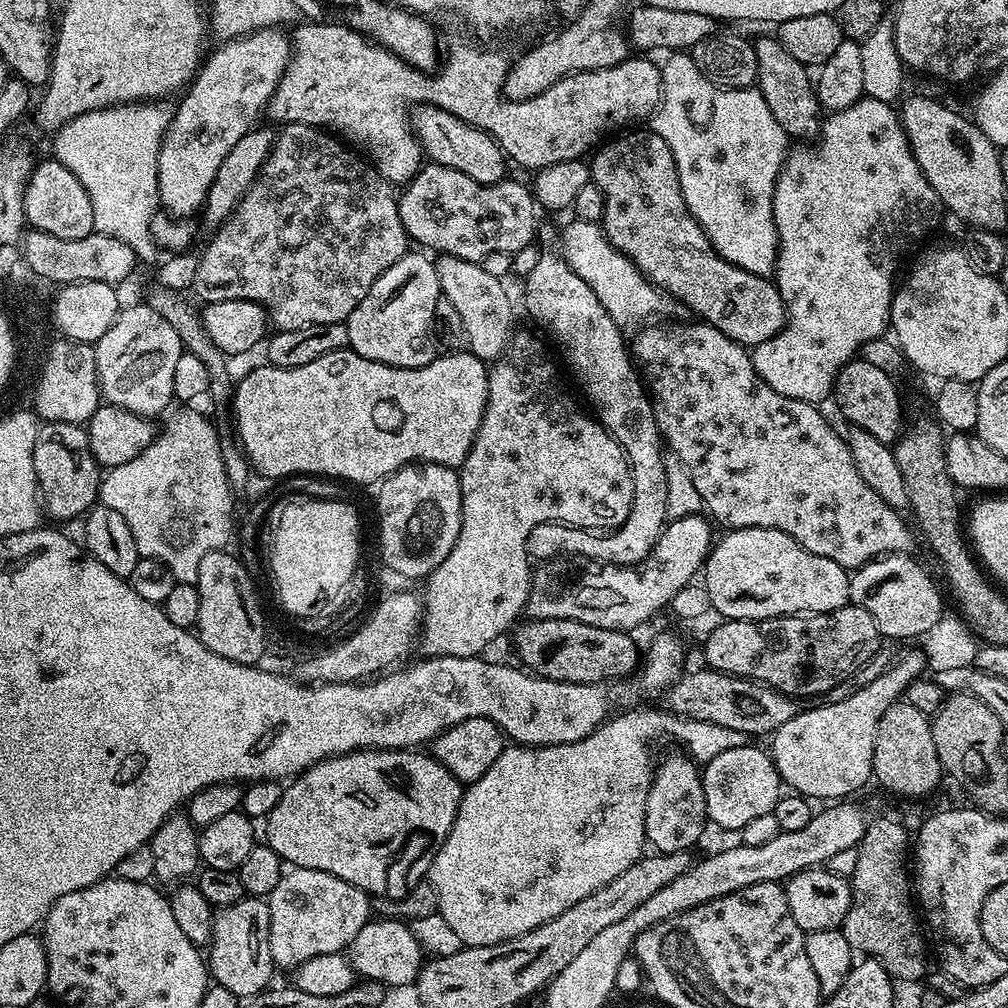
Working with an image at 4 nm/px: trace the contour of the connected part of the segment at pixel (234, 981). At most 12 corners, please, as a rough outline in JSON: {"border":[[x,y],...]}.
{"border":[[267,899],[213,915],[211,979],[238,998],[273,983]]}

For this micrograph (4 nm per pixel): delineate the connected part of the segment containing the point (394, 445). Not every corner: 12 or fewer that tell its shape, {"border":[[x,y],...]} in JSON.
{"border":[[339,348],[234,384],[265,478],[459,469],[473,352],[395,368]]}

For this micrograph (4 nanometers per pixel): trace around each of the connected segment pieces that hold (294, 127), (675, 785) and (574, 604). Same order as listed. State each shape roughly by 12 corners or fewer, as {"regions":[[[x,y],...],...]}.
{"regions":[[[286,124],[199,253],[204,304],[345,323],[409,251],[363,155]],[[691,756],[655,765],[644,838],[691,849],[708,820]],[[677,516],[641,564],[589,563],[531,615],[613,630],[646,623],[697,579],[714,543]]]}

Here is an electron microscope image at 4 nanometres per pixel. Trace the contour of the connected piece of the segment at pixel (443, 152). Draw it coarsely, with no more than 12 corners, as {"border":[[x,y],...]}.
{"border":[[433,104],[411,109],[433,164],[479,184],[505,179],[506,157],[483,128]]}

